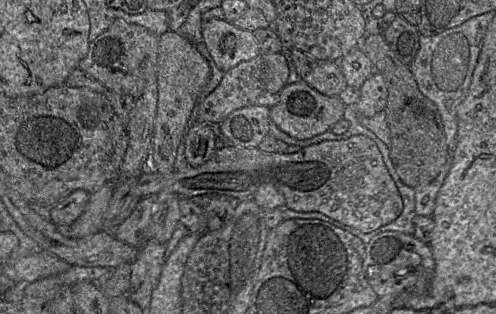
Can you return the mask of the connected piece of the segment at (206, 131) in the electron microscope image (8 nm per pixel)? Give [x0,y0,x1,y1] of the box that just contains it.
[184,123,217,167]

